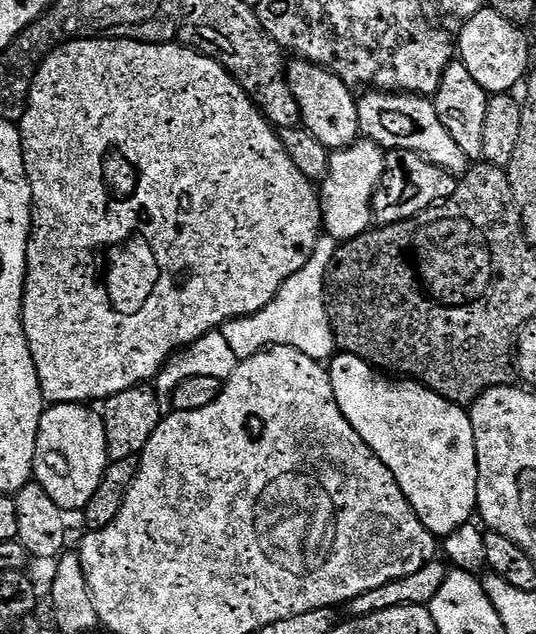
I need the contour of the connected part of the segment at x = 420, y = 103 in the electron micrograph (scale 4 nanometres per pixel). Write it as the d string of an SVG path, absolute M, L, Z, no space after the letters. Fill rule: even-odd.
M368 89L358 99L358 121L361 136L388 151L413 151L457 177L463 176L470 166L468 155L462 153L454 137L446 133L446 125L442 125L431 98L415 93Z

